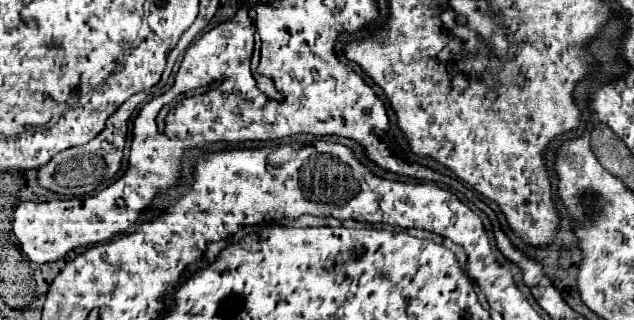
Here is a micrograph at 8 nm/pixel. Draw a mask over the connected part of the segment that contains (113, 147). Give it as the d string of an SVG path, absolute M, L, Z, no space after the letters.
M138 94L128 98L106 122L106 128L88 144L84 146L74 146L68 148L60 154L56 154L46 166L42 166L38 170L38 180L44 188L64 194L64 196L84 196L84 194L94 194L96 190L106 188L116 172L122 166L122 150L124 150L124 138L126 138L126 130L128 130L128 120L132 116L132 112L138 108Z

